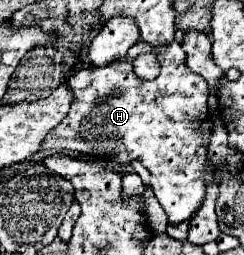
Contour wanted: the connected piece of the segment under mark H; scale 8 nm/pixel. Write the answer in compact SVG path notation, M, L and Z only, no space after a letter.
M176 40L166 46L166 74L162 72L154 80L140 80L132 70L132 62L144 52L152 52L152 46L136 42L124 60L76 72L68 80L72 106L66 118L46 136L42 148L108 158L118 166L140 160L152 174L154 196L168 214L168 222L178 224L190 218L204 202L202 168L214 128L208 112L208 84L184 66L184 50Z

